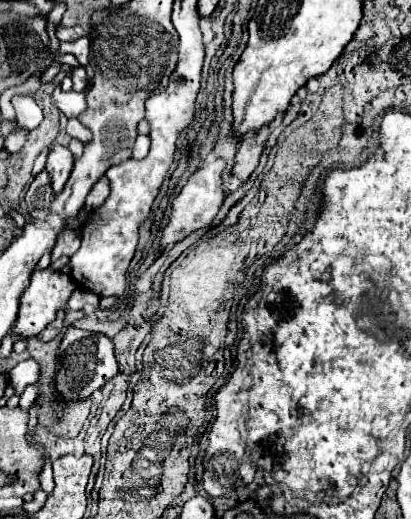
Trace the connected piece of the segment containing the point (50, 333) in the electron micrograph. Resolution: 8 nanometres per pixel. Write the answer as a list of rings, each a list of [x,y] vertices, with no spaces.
[[[61,308],[61,310],[57,312],[57,318],[55,318],[55,320],[41,332],[41,336],[39,336],[41,340],[49,342],[49,340],[53,340],[53,338],[59,334],[59,330],[61,330],[61,326],[63,326],[63,312],[65,312],[65,310]]]

